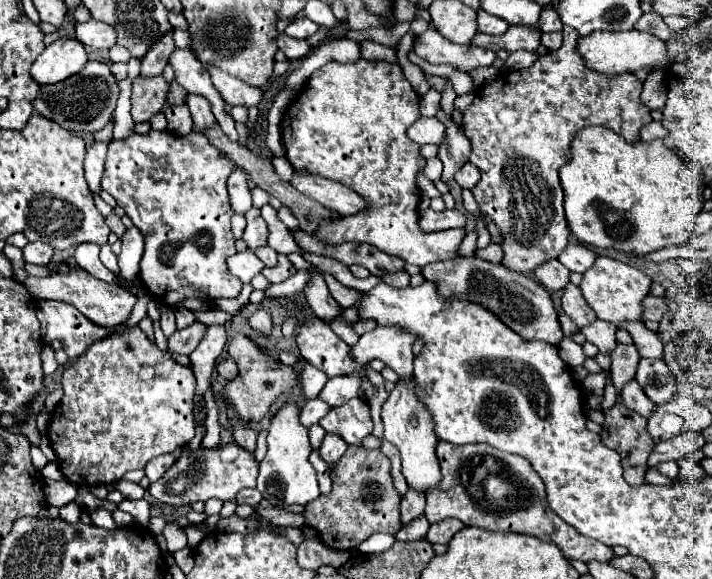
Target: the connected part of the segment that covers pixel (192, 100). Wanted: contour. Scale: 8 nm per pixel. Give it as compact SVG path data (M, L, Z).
M194 94L188 96L186 100L190 112L192 112L192 122L194 122L194 130L196 132L204 132L206 128L216 124L216 118L210 110L210 102L206 102L206 98L198 98Z

